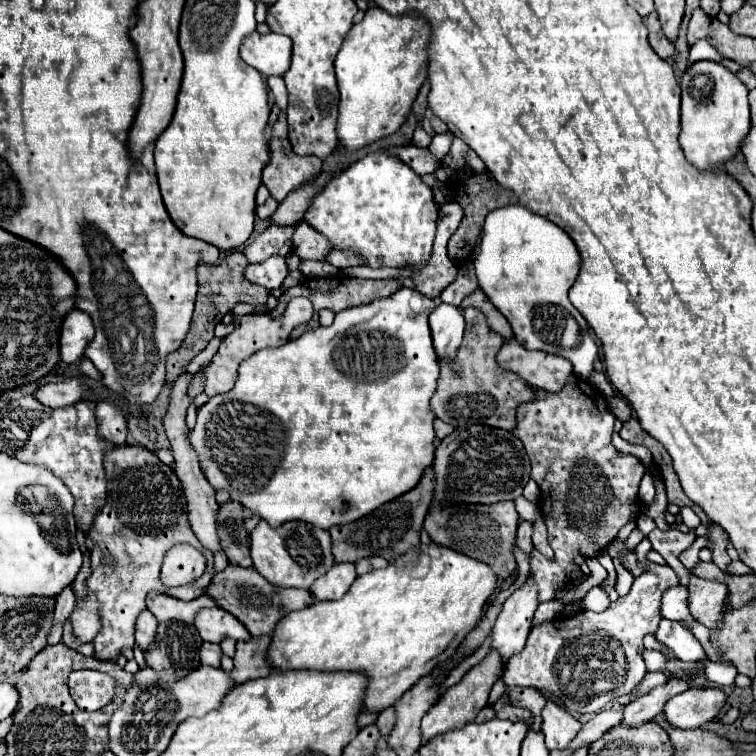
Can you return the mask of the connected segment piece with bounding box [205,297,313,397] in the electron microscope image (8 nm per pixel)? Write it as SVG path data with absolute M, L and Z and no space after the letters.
M293 297L293 301L289 301L289 307L283 313L283 317L269 317L267 313L265 315L243 315L243 317L237 317L233 333L223 339L219 351L213 357L213 363L205 371L205 383L207 383L205 385L205 393L209 397L213 397L213 395L219 395L219 393L231 391L233 385L235 385L237 369L239 369L241 361L251 357L259 349L283 345L285 341L289 341L289 335L291 335L293 327L309 323L311 317L313 317L313 305L311 305L311 301L307 297Z

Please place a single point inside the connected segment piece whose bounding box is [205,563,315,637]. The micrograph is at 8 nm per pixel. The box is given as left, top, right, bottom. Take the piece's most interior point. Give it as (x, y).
(258, 604)

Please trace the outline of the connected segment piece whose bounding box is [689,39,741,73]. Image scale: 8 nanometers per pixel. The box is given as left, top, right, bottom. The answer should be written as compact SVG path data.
M701 39L701 41L697 41L697 43L691 47L691 53L689 53L689 65L693 65L695 61L703 61L703 59L717 61L717 63L725 65L727 69L731 69L733 73L737 73L737 71L741 69L735 61L729 61L729 59L721 57L721 55L717 53L717 49L715 49L707 39Z

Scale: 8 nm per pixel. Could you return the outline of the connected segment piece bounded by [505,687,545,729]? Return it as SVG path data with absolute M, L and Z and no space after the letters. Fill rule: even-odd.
M507 687L505 695L509 697L511 705L529 709L535 715L535 721L533 721L531 727L533 729L541 729L541 707L545 705L545 697L543 697L541 691L537 691L533 687L525 687L525 689L511 689L511 687Z

